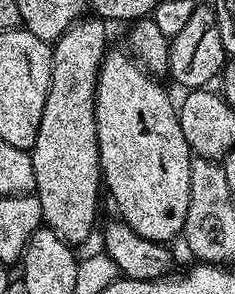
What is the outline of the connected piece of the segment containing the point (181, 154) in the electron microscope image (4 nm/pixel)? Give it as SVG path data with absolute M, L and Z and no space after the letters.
M108 49L99 69L95 115L101 182L119 209L118 217L137 236L171 244L182 235L189 211L193 155L181 132L176 103L171 103L159 80L123 50Z

